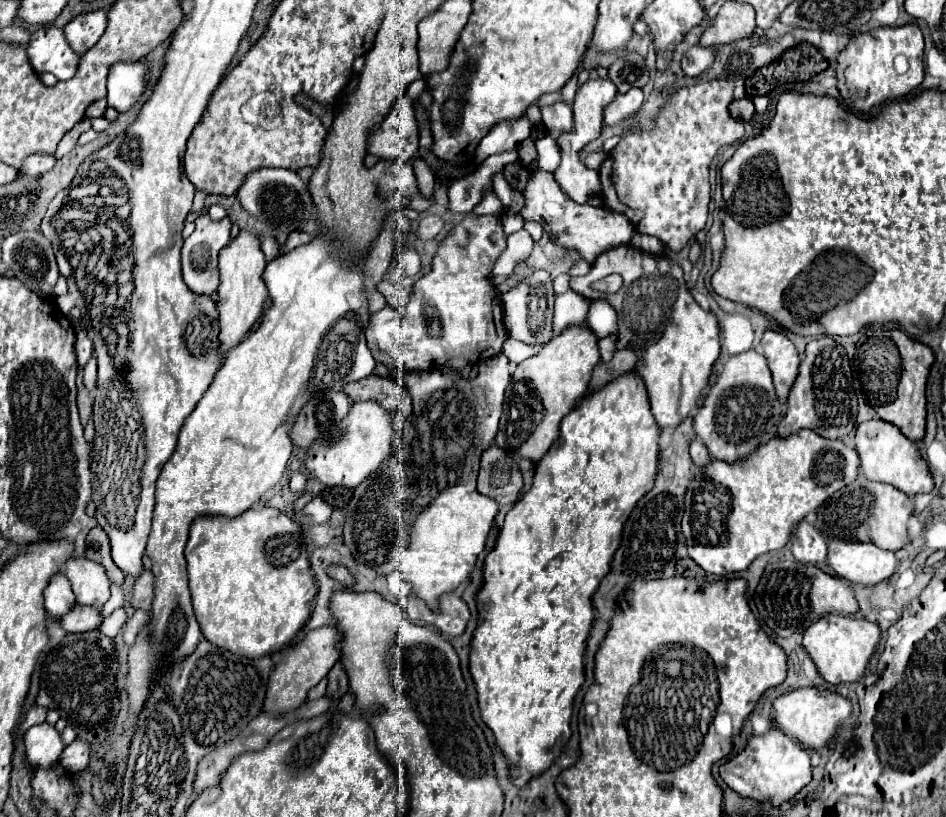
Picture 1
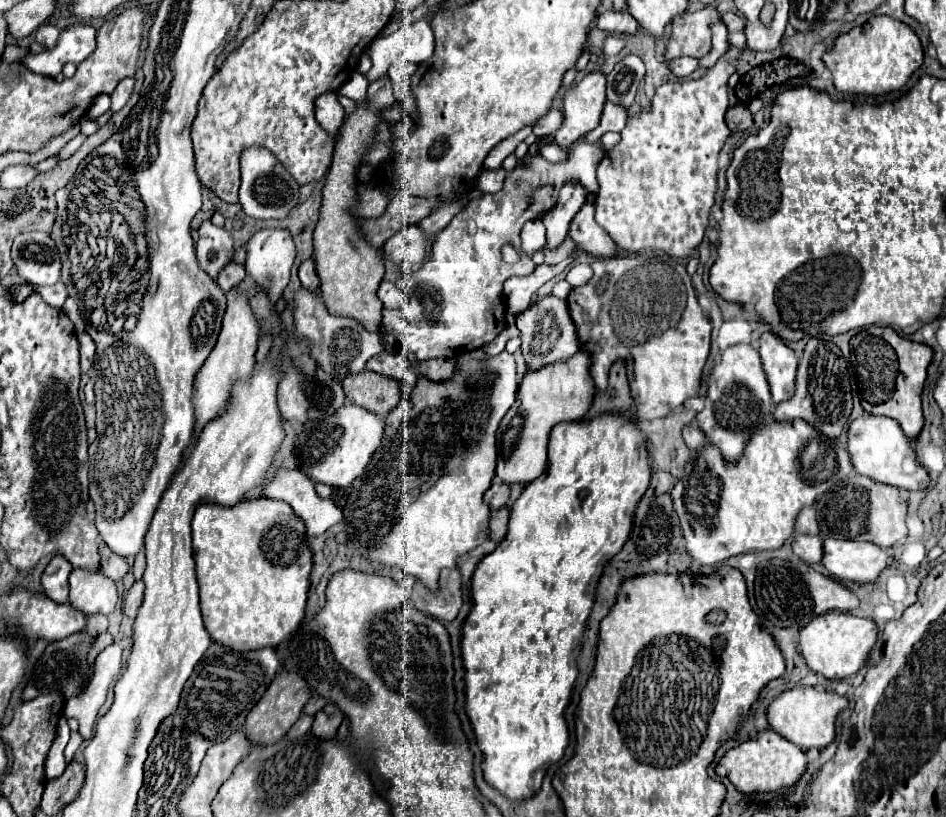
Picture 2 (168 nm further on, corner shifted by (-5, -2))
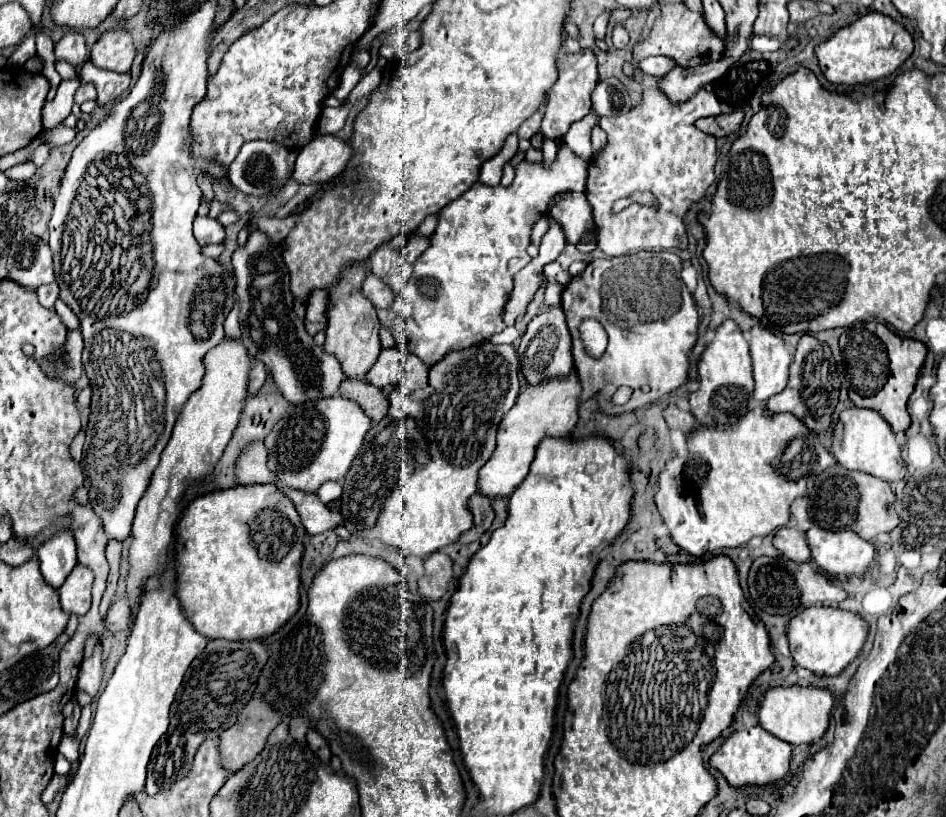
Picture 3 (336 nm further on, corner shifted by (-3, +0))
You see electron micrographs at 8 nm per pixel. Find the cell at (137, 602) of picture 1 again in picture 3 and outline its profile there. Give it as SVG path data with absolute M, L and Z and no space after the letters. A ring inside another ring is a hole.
M127 594L115 598L115 602L111 604L105 622L109 624L111 632L123 632L129 630L131 626L131 616L133 616L133 608L131 608L131 600Z

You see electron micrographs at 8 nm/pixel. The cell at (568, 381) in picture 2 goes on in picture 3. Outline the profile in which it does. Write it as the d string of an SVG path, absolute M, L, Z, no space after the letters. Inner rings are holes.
M569 372L569 376L543 380L537 386L527 386L519 396L515 406L503 416L497 428L497 448L479 472L479 490L487 496L509 496L529 474L531 462L535 458L535 448L545 436L569 436L577 424L581 384L579 376Z

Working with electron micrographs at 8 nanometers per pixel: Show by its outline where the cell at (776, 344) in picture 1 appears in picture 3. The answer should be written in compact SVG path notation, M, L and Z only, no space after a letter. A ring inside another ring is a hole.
M763 326L751 328L751 358L755 378L755 400L769 400L787 386L791 354L785 342Z

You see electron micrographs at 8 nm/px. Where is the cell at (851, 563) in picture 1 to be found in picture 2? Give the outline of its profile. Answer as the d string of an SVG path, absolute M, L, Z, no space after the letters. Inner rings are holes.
M823 538L823 566L837 580L875 582L887 568L889 554L865 540Z

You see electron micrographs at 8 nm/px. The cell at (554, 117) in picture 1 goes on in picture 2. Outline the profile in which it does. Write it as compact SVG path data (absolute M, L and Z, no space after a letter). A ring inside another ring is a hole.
M551 108L547 112L547 116L543 116L543 118L537 120L537 124L533 126L533 134L535 136L553 136L559 126L561 126L561 112Z

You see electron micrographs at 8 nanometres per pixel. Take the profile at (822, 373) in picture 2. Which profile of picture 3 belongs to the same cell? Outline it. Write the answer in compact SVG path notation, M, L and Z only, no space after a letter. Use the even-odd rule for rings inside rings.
M803 334L793 356L789 384L781 394L771 396L771 400L767 400L767 408L775 414L791 412L799 416L799 420L803 420L813 432L827 432L831 428L833 410L839 404L839 388L841 388L841 382L837 376L837 364L829 344L819 342L809 334Z

